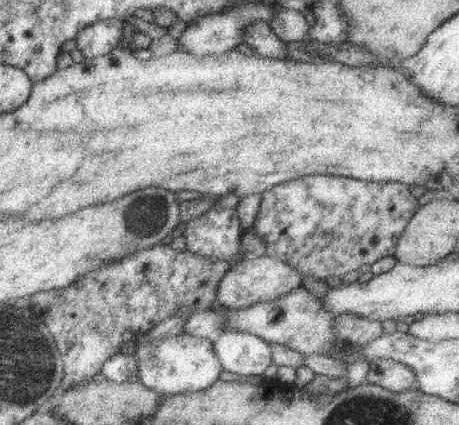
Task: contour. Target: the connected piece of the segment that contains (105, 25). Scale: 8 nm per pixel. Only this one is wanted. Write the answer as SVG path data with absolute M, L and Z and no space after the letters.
M109 18L82 29L75 38L77 48L85 58L95 59L110 54L125 37L125 21Z

